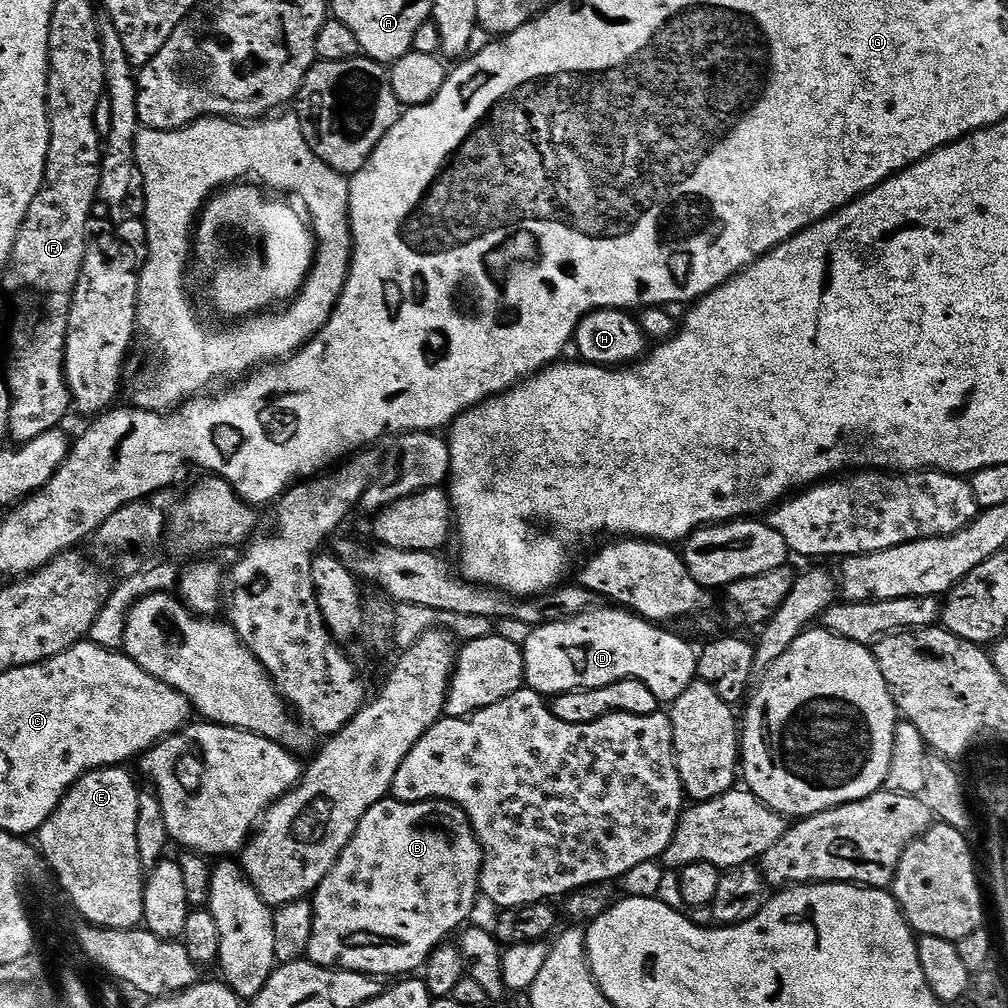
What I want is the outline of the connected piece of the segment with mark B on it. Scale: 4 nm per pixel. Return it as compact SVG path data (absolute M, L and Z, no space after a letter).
M395 798L380 800L374 806L370 806L370 810L366 810L362 822L358 822L358 830L354 830L354 838L350 838L346 850L342 850L338 862L332 867L330 874L326 874L326 878L322 878L322 882L316 887L316 891L311 897L314 926L310 934L307 959L323 968L341 968L347 972L361 972L377 978L385 978L384 976L400 978L405 974L415 973L412 972L415 968L416 971L423 969L428 955L445 943L451 937L448 935L452 931L455 933L457 929L471 921L468 919L471 918L472 911L476 908L476 896L478 900L481 895L480 871L483 861L484 855L472 829L472 823L468 821L467 814L457 804L452 804L449 800L424 800L421 804L407 804Z

